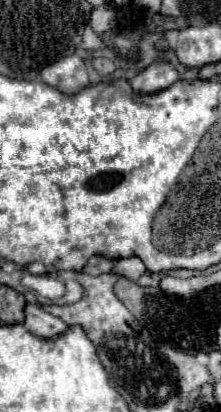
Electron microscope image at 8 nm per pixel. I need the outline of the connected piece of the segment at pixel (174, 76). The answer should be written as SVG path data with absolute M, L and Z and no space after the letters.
M157 62L157 64L145 68L143 72L139 72L131 80L131 88L137 94L155 94L155 92L169 88L177 80L179 80L179 74L175 72L175 68L171 64Z

